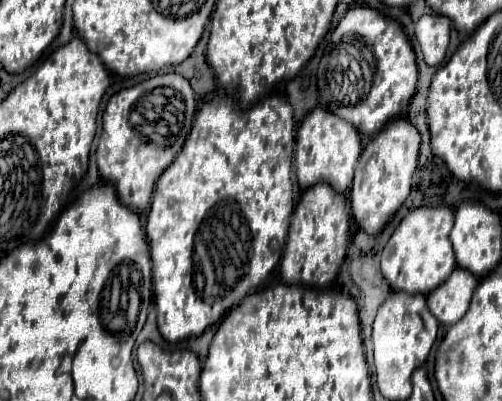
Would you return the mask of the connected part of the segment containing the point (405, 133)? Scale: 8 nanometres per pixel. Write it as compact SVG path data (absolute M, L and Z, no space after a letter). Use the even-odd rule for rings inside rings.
M406 119L390 121L364 147L350 189L350 209L360 229L364 229L368 235L380 233L384 225L390 221L390 217L400 209L400 205L410 195L412 175L418 163L418 149L420 149L420 133Z

